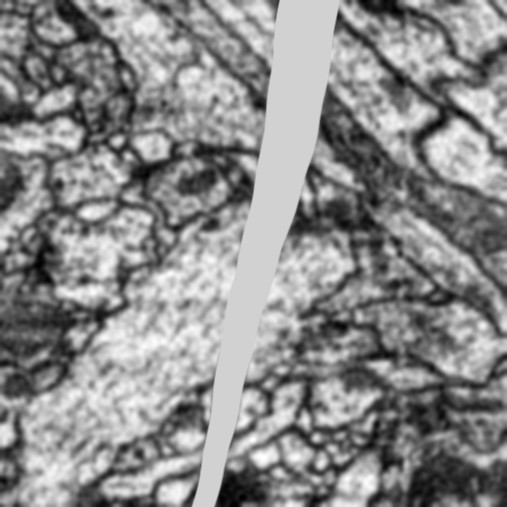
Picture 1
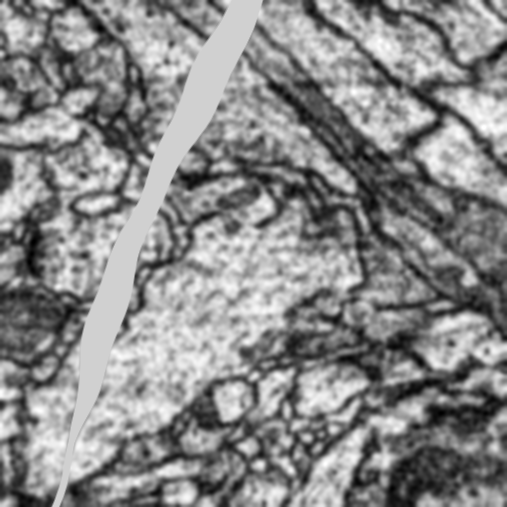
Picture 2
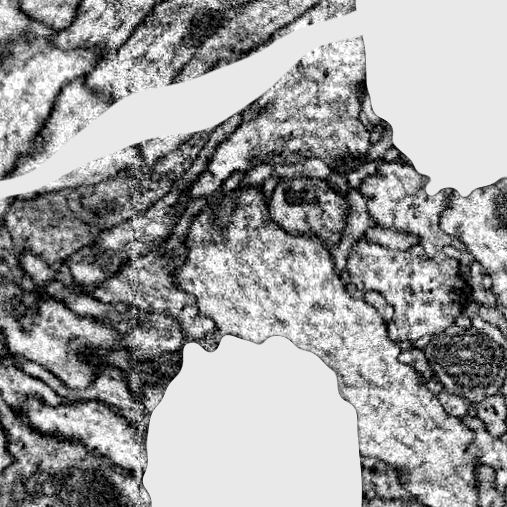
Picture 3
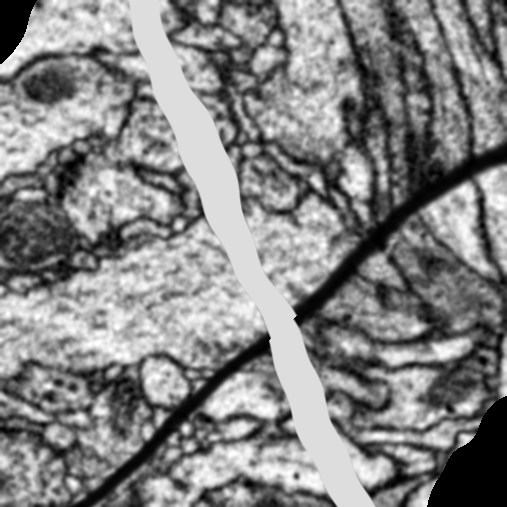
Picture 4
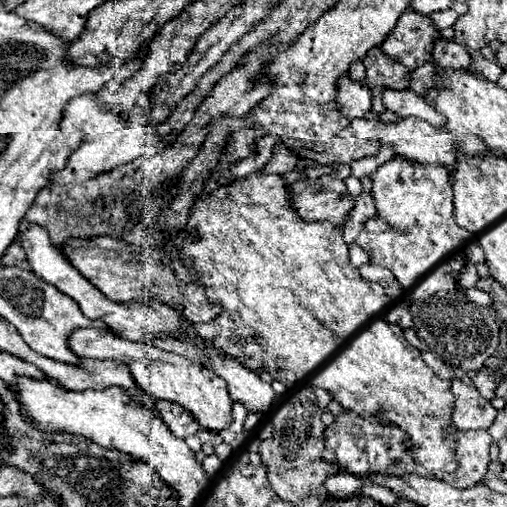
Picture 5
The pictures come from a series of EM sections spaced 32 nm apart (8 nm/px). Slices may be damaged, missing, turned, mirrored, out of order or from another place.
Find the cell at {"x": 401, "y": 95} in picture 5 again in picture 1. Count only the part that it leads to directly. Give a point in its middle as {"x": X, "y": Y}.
{"x": 63, "y": 98}

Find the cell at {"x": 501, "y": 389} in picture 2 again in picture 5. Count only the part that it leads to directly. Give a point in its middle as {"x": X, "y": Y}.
{"x": 6, "y": 366}

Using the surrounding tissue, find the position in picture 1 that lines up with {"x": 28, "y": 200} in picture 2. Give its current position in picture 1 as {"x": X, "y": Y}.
{"x": 35, "y": 208}

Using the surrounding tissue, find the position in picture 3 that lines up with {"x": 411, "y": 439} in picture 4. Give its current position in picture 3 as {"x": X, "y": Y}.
{"x": 18, "y": 363}

